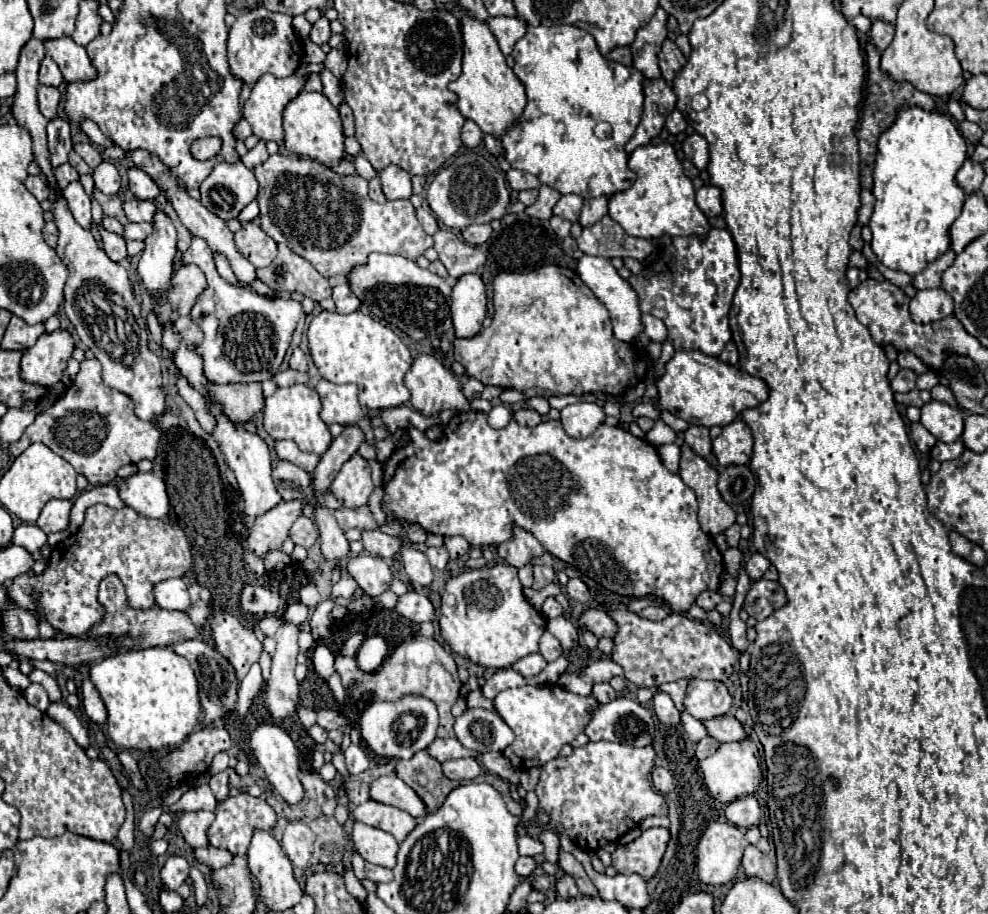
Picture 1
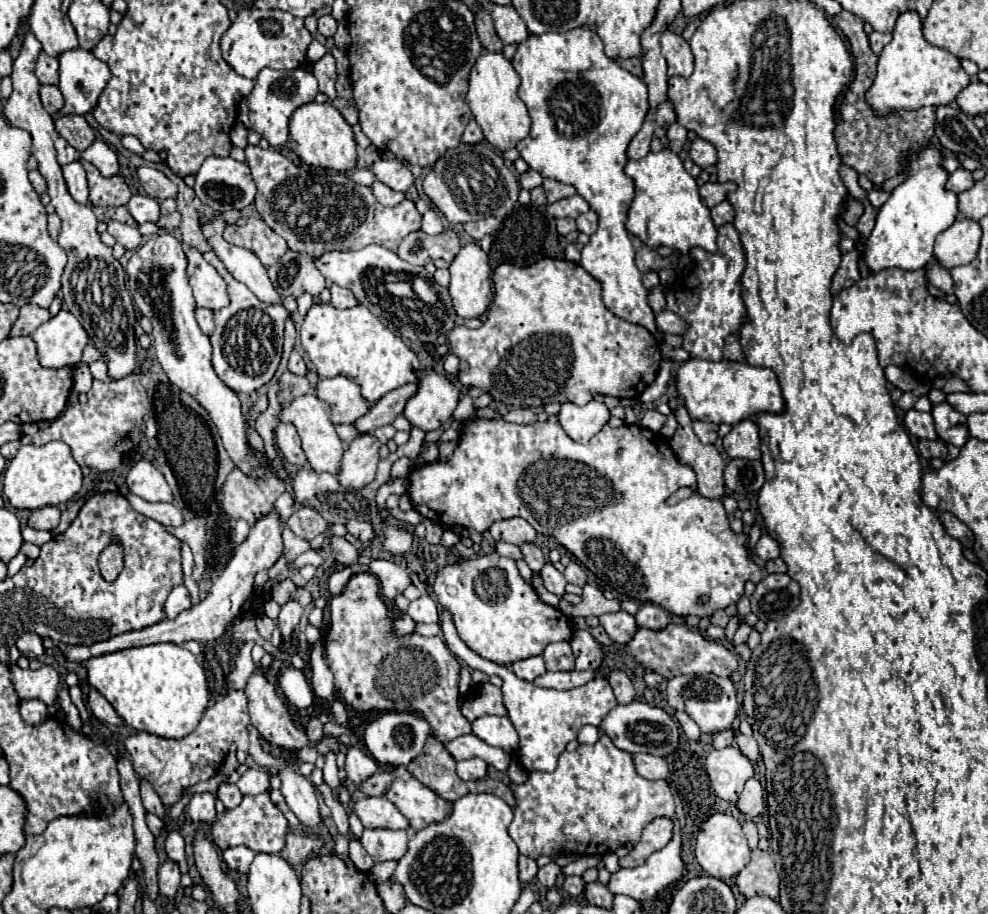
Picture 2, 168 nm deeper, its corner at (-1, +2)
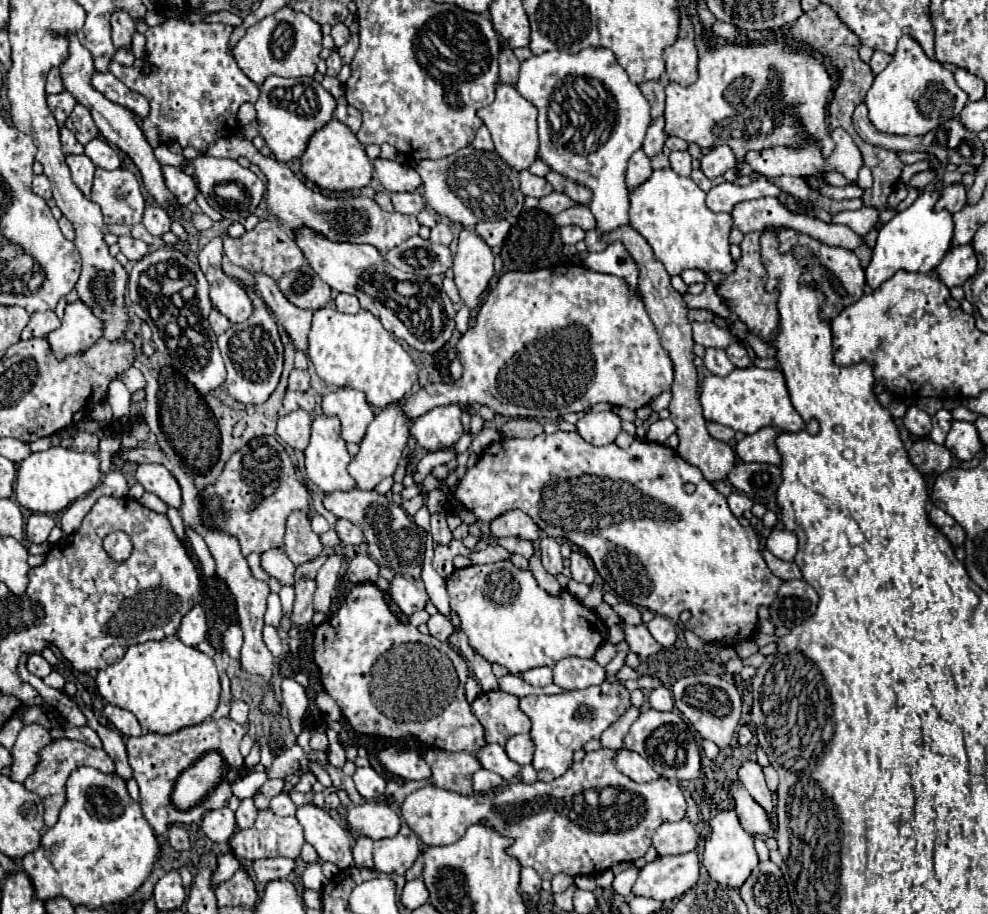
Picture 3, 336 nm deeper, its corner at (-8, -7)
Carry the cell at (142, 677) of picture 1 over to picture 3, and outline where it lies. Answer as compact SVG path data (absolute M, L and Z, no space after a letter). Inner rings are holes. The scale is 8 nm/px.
M178 637L128 647L120 661L98 671L96 687L106 703L132 711L142 729L158 735L172 735L210 719L220 697L214 661L198 649L186 647Z

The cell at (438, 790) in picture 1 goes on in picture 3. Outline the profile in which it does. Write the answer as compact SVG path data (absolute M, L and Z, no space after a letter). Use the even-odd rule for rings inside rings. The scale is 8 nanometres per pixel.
M428 749L424 753L426 763L432 769L432 785L448 789L460 795L472 795L472 775L480 769L478 759L472 753L450 753L444 749Z

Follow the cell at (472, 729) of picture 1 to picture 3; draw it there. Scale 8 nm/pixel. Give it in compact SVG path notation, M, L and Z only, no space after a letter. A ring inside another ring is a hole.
M522 733L522 735L514 735L512 739L506 741L504 751L508 753L508 757L512 761L516 761L518 765L528 765L532 763L532 755L534 755L534 745L530 735Z

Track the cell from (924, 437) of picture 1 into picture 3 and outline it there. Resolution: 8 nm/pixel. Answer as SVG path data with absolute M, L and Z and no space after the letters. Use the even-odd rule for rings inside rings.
M910 407L904 415L904 425L910 431L910 435L914 435L918 439L924 439L932 431L932 417L918 407Z

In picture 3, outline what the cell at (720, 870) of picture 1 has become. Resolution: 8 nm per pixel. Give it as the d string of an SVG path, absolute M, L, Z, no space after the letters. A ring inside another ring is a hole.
M722 811L710 821L710 833L706 837L706 847L702 855L702 865L706 867L708 875L724 885L724 887L742 887L744 881L750 877L752 869L758 867L758 855L754 851L754 839L746 833L736 817L734 811Z

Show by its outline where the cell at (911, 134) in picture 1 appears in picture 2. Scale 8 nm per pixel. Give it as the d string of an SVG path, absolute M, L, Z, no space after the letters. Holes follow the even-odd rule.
M925 146L911 154L909 164L903 168L903 172L907 172L907 180L899 184L881 206L875 228L865 242L865 262L871 272L885 268L917 270L933 258L935 238L945 232L959 214L957 194L945 190L949 174L939 166L941 158L941 152L933 146Z

